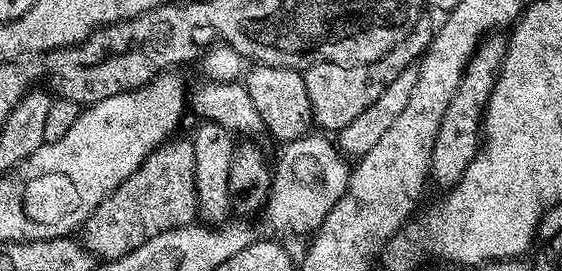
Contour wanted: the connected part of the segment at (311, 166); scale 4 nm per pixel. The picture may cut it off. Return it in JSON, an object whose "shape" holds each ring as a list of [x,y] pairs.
{"shape":[[[309,134],[289,140],[283,145],[280,157],[274,160],[272,188],[262,208],[264,220],[272,232],[289,232],[292,236],[315,233],[326,214],[334,208],[348,185],[350,164],[339,147],[327,135]]]}

